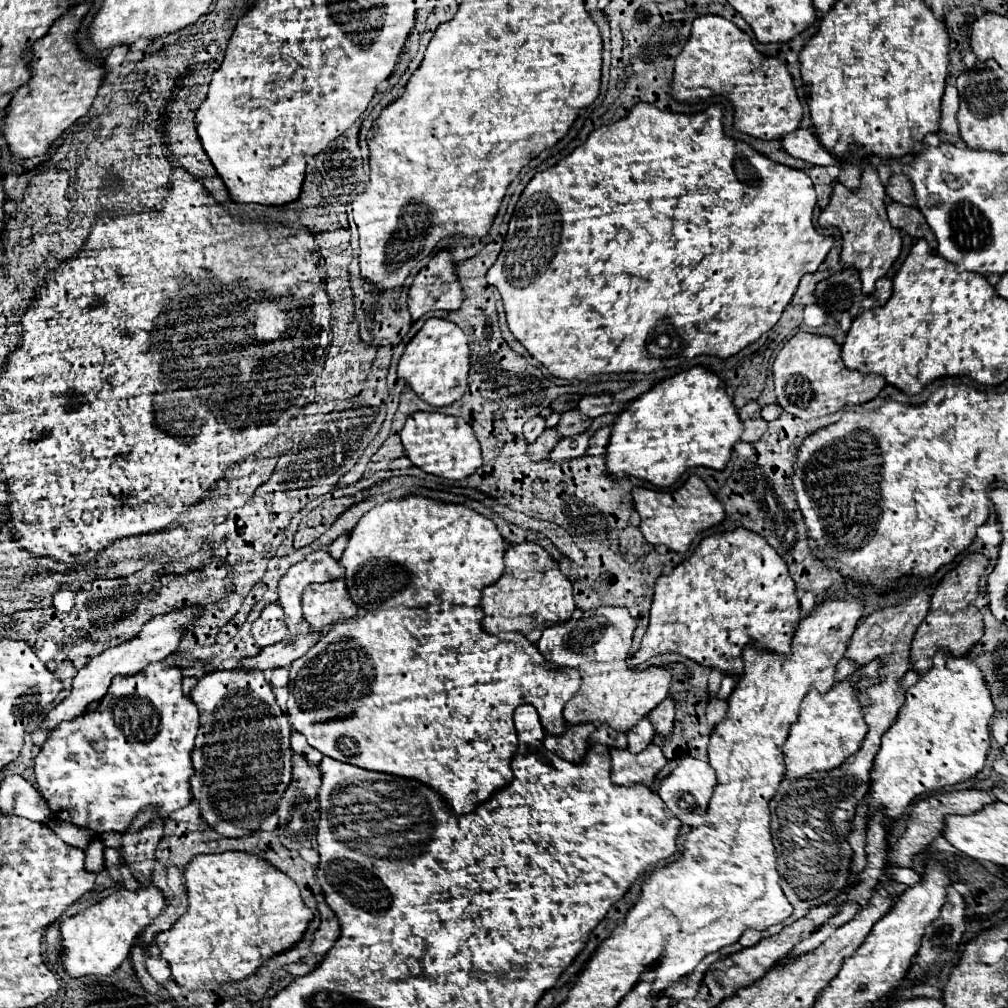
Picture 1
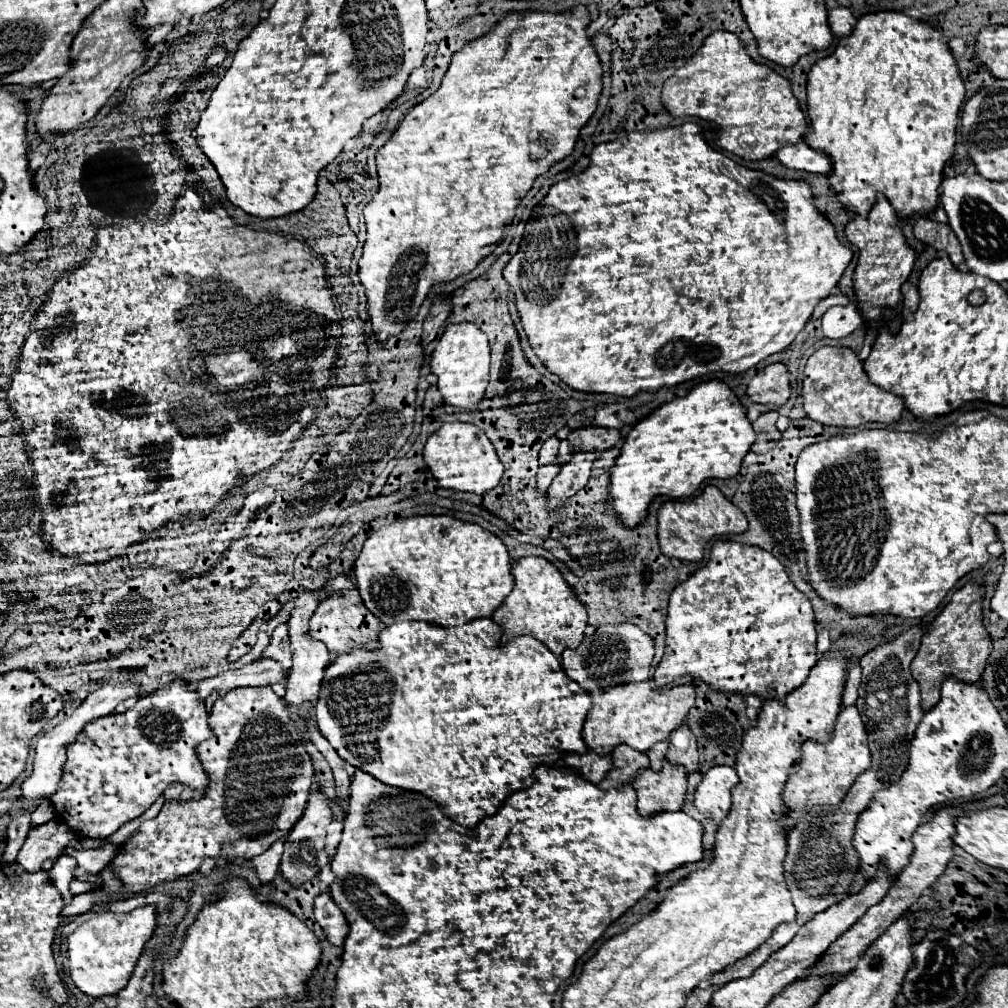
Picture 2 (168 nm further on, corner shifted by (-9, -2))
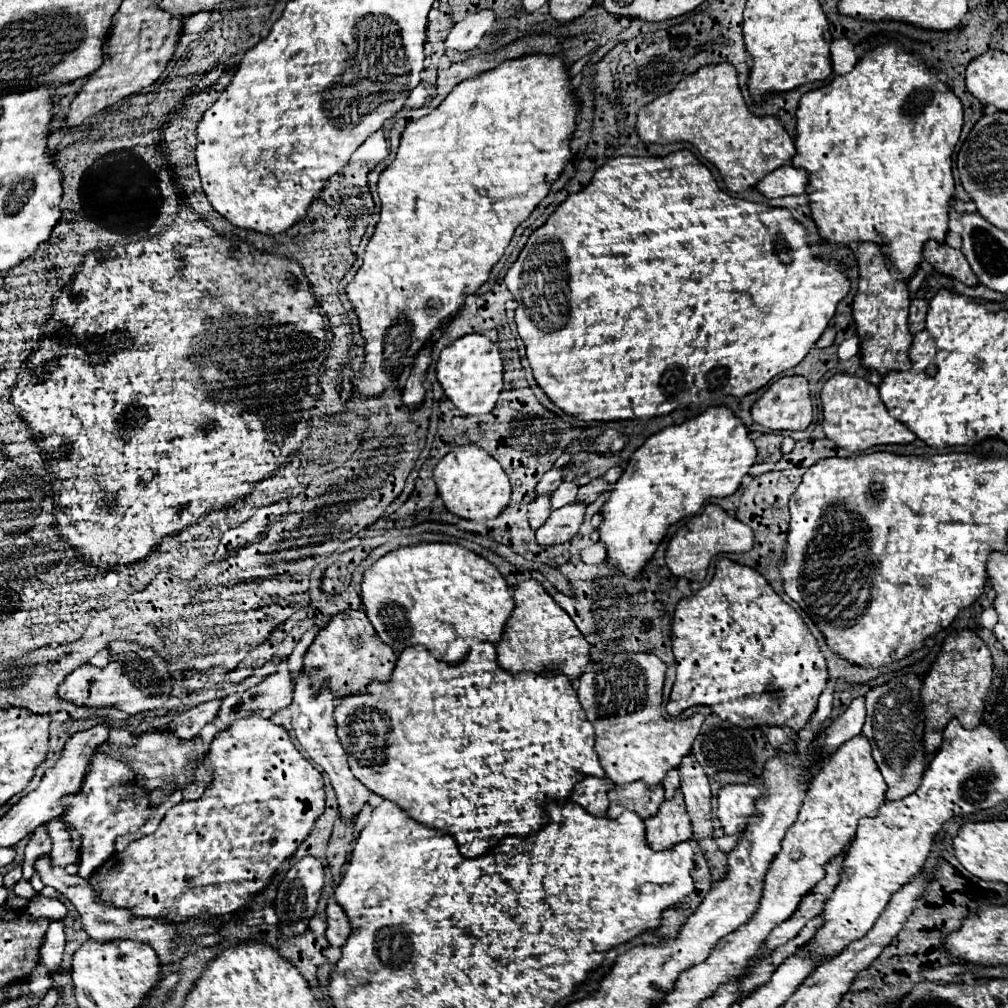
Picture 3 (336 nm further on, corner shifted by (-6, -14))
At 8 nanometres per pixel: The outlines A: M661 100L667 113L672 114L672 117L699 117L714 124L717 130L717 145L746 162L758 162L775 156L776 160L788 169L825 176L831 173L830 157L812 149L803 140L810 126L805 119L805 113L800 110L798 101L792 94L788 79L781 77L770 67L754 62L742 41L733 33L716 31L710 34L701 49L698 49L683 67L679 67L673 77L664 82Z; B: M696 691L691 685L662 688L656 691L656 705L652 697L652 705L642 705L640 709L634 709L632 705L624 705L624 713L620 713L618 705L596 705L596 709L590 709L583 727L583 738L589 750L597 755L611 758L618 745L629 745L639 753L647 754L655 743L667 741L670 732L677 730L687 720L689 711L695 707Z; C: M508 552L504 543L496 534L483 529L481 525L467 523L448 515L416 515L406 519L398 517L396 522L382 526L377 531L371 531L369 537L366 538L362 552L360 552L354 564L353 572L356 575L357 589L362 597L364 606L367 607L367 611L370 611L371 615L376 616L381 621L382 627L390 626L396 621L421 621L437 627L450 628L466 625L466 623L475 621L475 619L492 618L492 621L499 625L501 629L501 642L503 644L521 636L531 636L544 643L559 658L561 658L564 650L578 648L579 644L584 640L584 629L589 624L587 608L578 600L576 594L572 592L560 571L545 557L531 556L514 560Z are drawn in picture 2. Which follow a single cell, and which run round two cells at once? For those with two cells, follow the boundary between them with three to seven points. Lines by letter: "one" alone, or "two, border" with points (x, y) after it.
A: two, border (803, 140), (782, 146), (775, 155)
B: one
C: two, border (514, 560), (510, 569), (514, 581), (513, 588), (491, 617)

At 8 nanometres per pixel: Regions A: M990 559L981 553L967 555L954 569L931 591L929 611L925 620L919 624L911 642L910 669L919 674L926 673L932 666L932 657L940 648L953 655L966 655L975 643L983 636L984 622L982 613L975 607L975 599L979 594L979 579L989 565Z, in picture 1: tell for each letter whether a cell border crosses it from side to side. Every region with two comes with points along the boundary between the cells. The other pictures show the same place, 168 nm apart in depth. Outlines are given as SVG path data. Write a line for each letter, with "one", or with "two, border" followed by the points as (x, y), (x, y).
A: one

